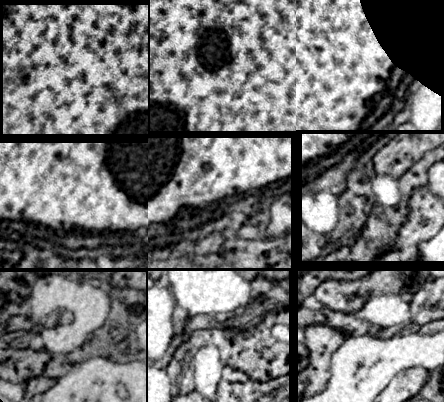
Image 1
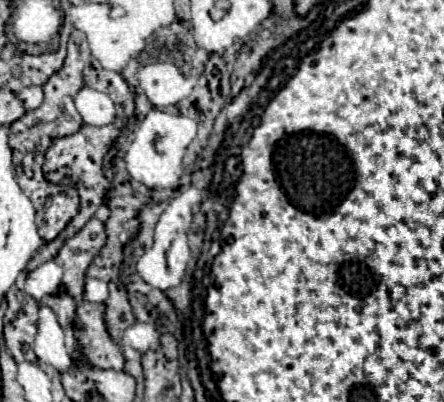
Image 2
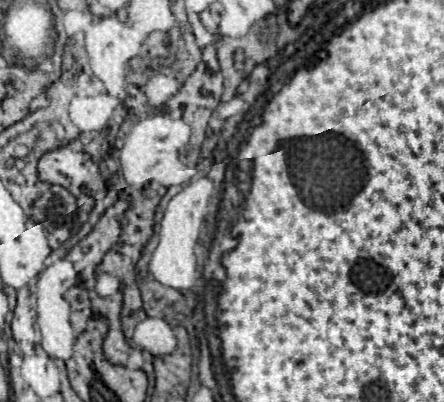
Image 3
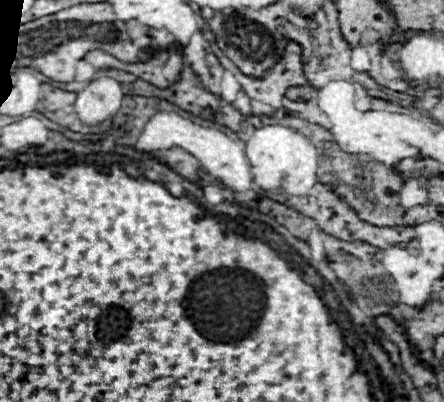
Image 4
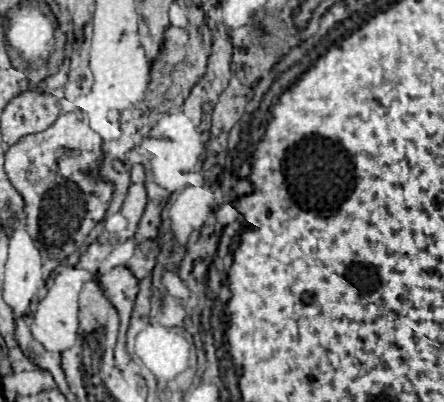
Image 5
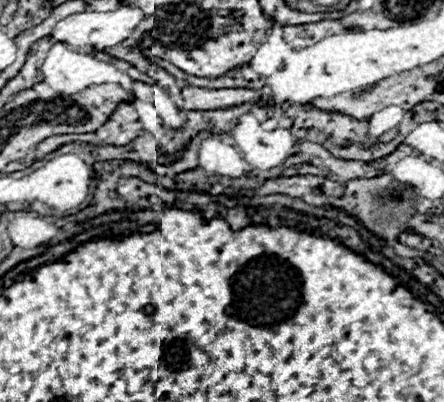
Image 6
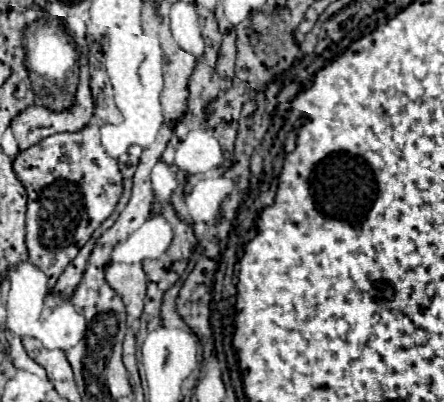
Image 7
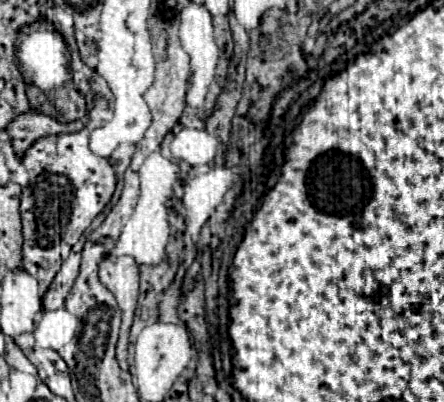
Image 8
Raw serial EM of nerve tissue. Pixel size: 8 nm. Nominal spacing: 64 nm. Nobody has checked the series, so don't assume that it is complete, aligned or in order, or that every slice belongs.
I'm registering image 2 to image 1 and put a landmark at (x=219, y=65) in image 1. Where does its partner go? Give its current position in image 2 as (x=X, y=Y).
(x=334, y=273)

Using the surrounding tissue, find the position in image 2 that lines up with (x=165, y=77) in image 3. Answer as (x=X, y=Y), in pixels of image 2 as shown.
(x=174, y=73)

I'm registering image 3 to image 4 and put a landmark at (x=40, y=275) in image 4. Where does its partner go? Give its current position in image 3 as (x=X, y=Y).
(x=343, y=359)

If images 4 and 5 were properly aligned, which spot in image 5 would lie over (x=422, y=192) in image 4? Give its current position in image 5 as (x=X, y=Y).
(x=162, y=4)

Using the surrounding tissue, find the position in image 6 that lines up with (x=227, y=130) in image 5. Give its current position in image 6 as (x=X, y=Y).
(x=290, y=188)

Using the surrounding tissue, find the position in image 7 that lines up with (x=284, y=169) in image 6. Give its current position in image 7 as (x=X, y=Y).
(x=224, y=140)

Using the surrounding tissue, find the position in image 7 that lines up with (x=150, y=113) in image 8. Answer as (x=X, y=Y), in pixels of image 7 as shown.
(x=159, y=117)

